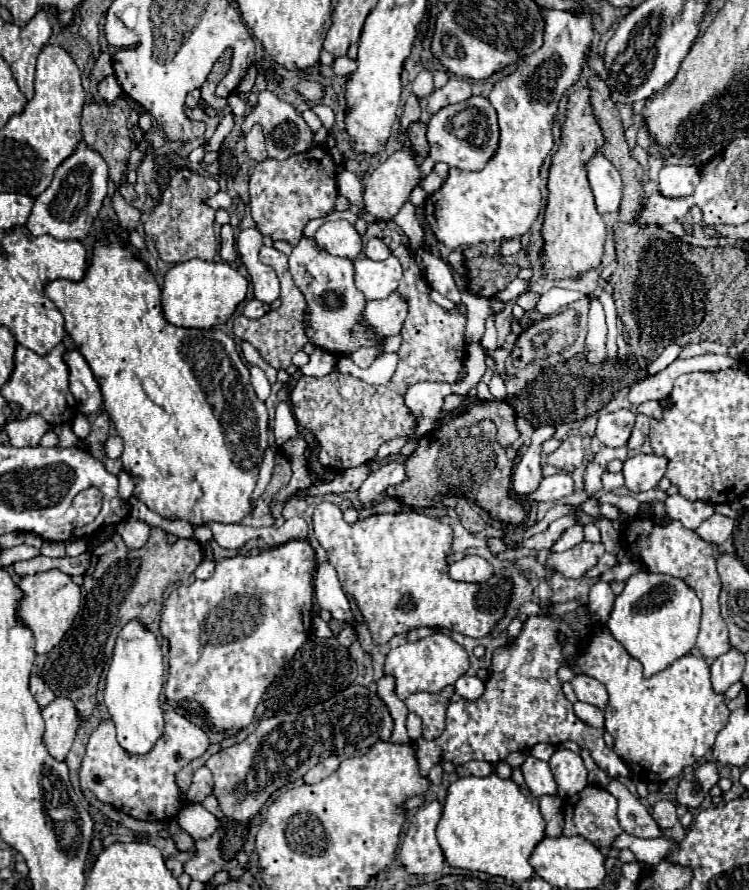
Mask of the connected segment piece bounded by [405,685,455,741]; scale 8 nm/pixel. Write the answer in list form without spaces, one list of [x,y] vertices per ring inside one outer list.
[[[447,685],[437,693],[419,691],[419,693],[411,693],[405,699],[407,709],[417,713],[423,719],[423,739],[433,741],[445,731],[445,713],[453,693],[455,693],[455,687]]]

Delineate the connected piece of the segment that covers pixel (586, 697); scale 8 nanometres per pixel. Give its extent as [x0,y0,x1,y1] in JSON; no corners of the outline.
[571,675,607,709]

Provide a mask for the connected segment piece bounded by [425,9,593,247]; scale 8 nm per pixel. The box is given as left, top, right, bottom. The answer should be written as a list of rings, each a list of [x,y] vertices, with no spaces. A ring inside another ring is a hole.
[[[549,9],[545,11],[545,43],[539,51],[531,53],[523,59],[515,73],[503,77],[495,83],[493,91],[489,93],[489,101],[499,115],[501,127],[501,141],[495,157],[485,165],[483,171],[461,171],[451,169],[447,181],[441,185],[439,191],[427,197],[425,201],[425,217],[435,233],[435,237],[447,247],[461,247],[461,245],[475,245],[479,241],[503,241],[521,237],[529,231],[535,217],[541,209],[541,193],[539,193],[539,169],[553,147],[553,117],[557,111],[557,103],[563,93],[579,79],[583,63],[585,63],[585,49],[591,45],[593,39],[593,25],[591,13],[571,13]]]

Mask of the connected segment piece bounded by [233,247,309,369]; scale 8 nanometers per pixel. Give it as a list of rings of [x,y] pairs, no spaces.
[[[261,247],[259,259],[265,265],[271,265],[281,281],[281,307],[277,311],[271,311],[263,315],[261,319],[249,319],[245,315],[237,315],[233,319],[233,333],[241,341],[249,341],[261,357],[275,369],[287,369],[291,365],[291,357],[303,349],[303,345],[309,341],[305,335],[305,299],[301,297],[301,291],[293,283],[287,267],[287,255],[277,251],[275,247]]]

